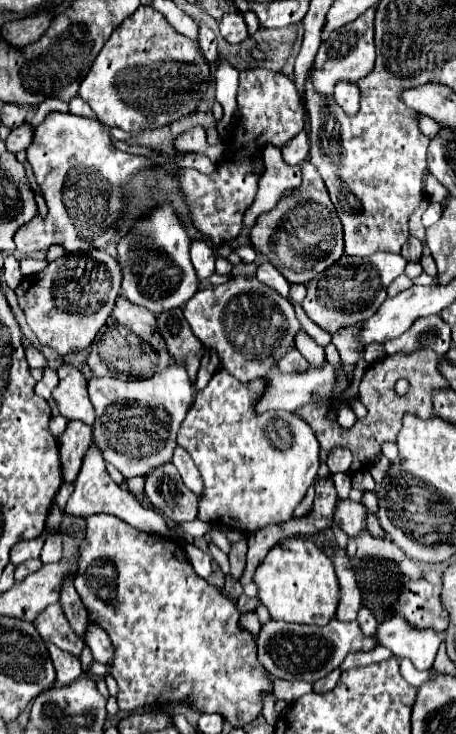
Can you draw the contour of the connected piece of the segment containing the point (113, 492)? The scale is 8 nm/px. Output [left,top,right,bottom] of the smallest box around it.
[64,443,174,539]

